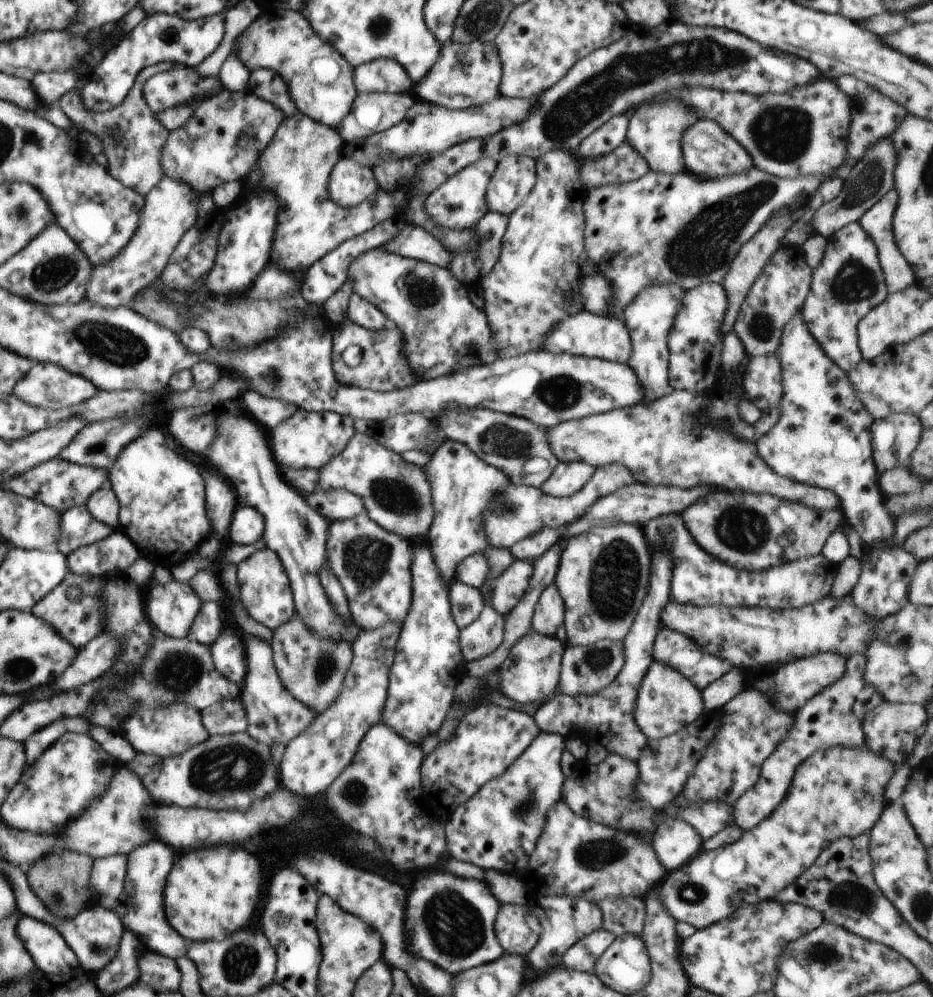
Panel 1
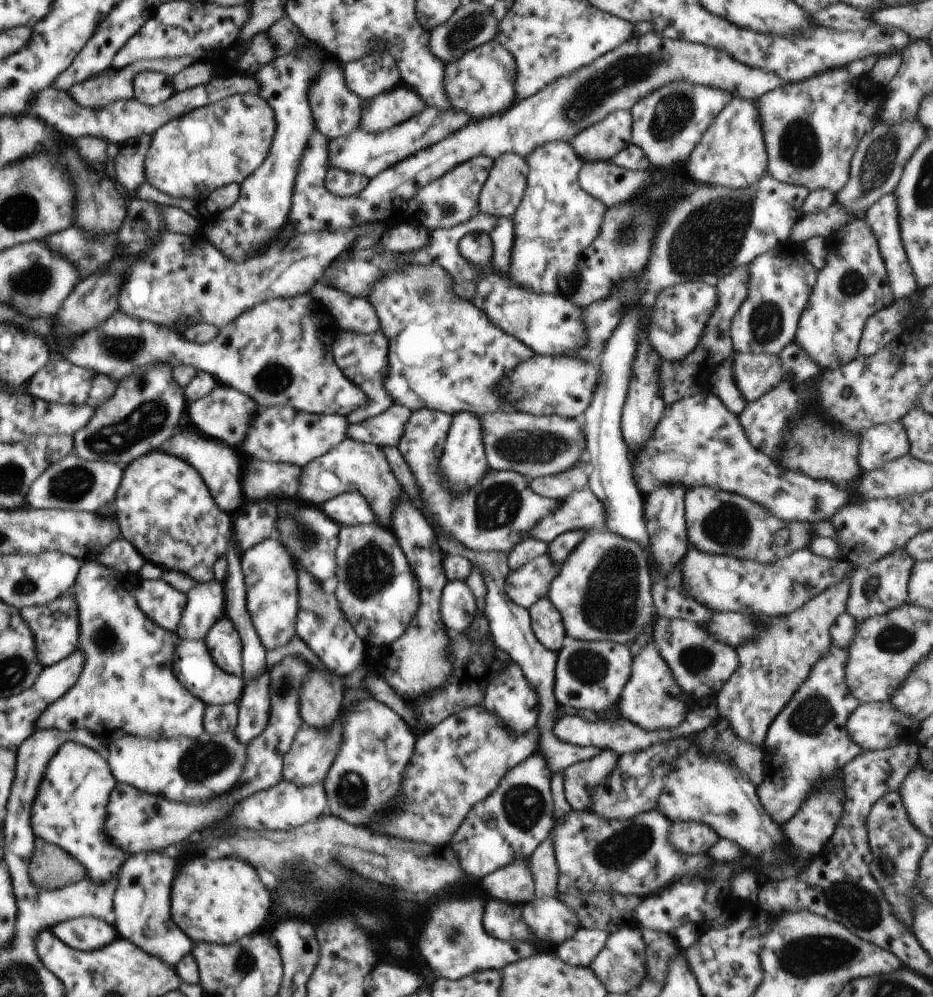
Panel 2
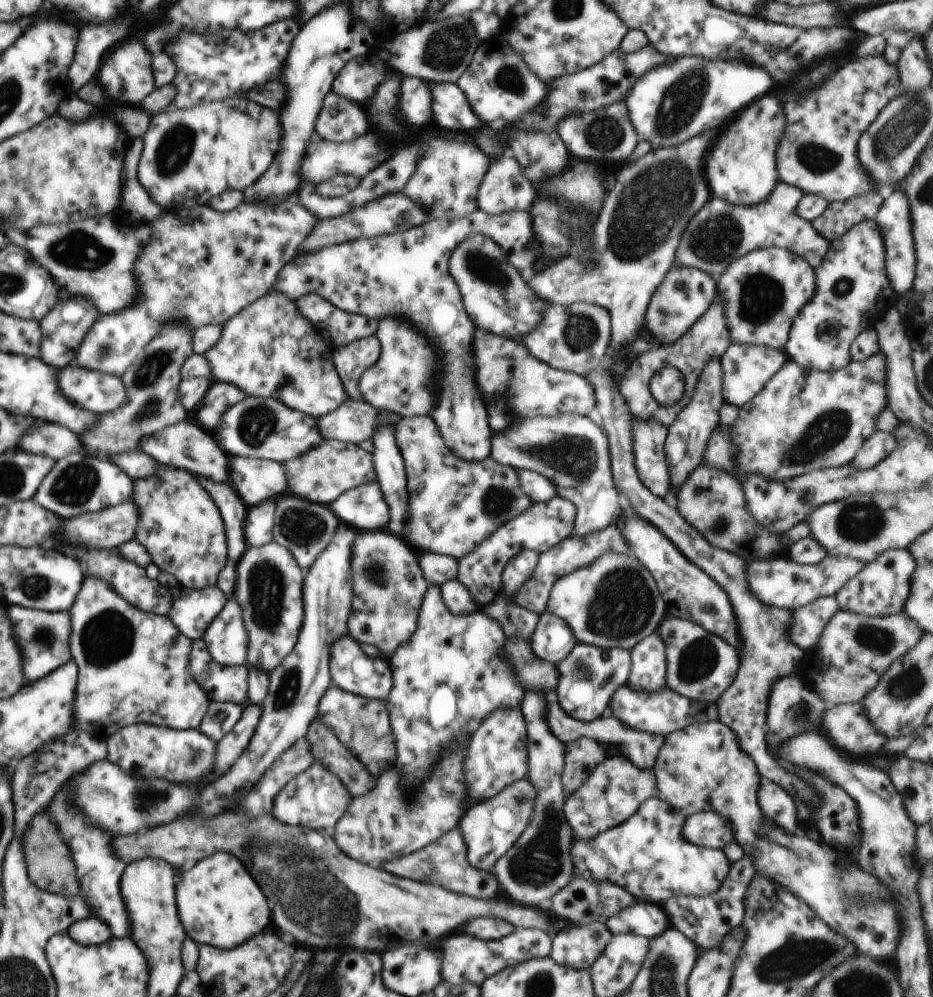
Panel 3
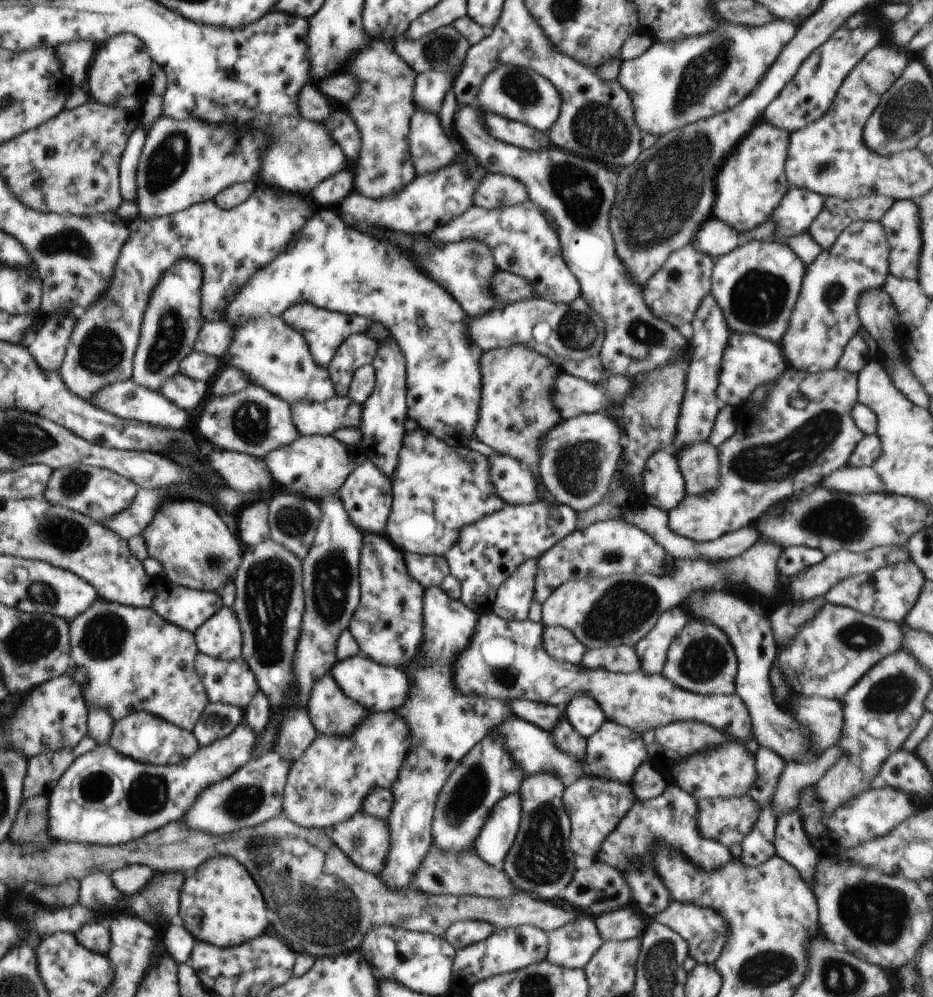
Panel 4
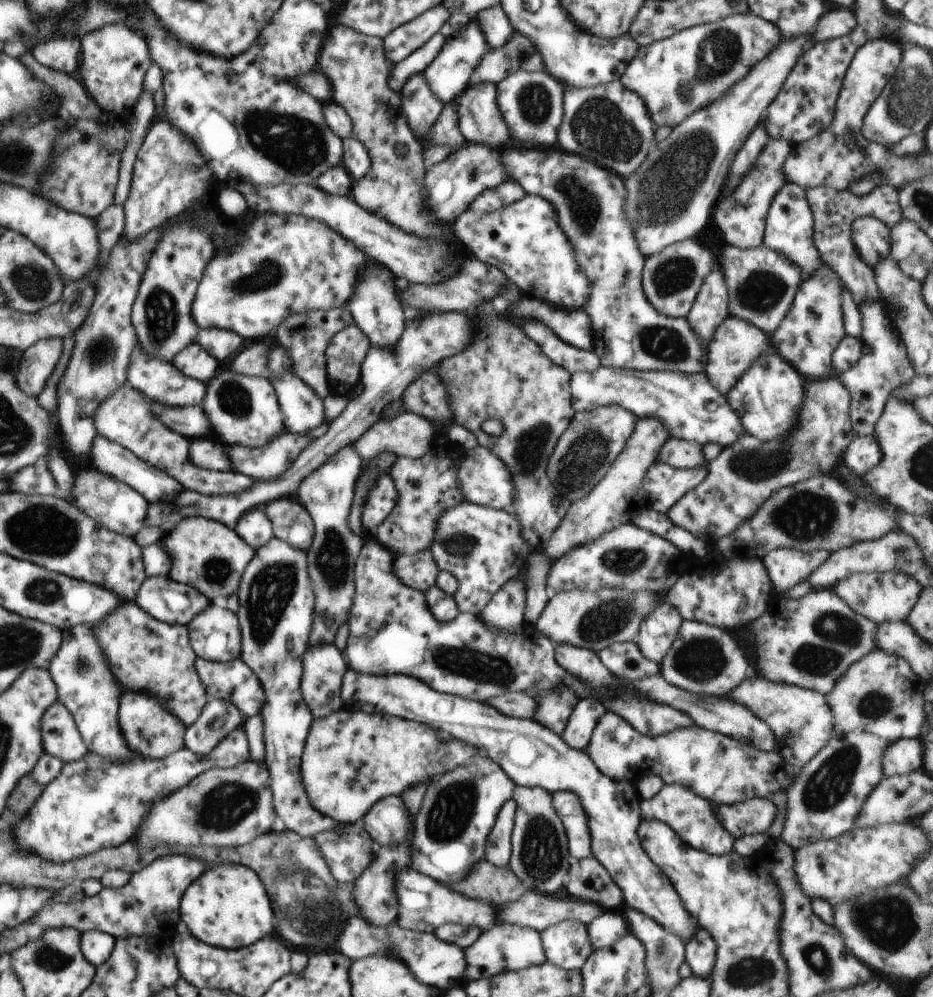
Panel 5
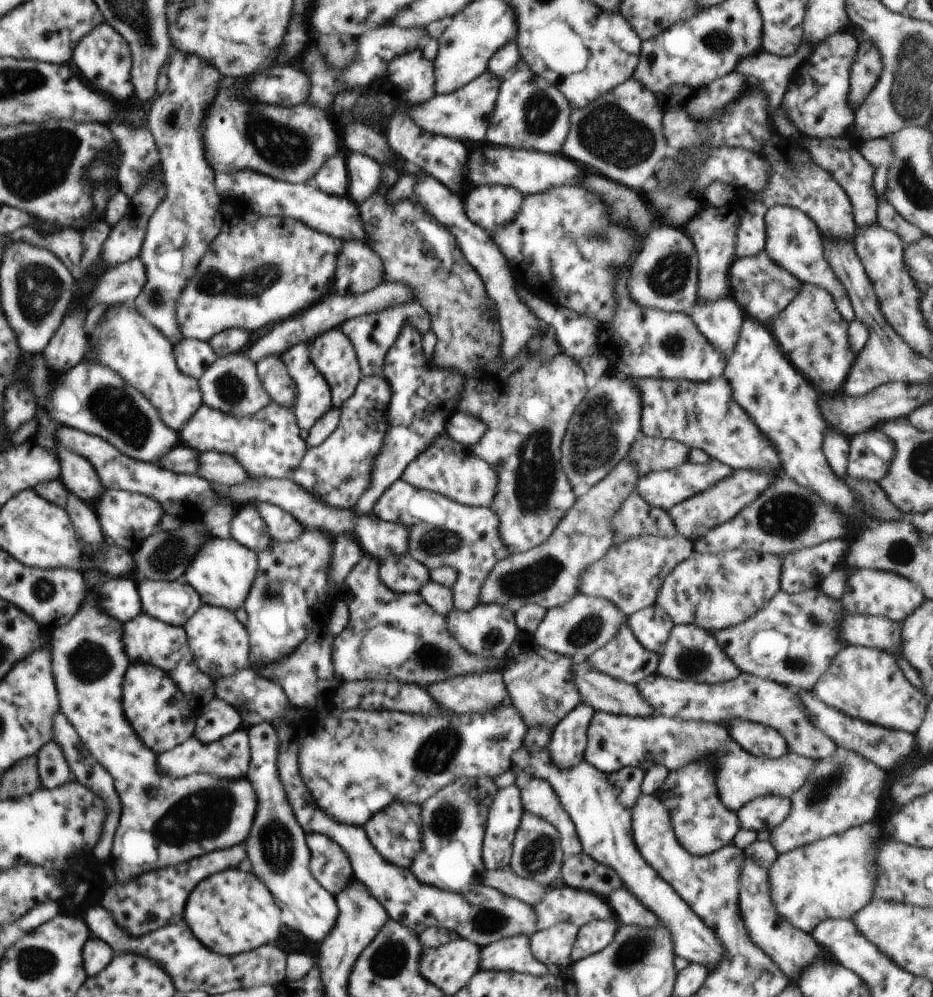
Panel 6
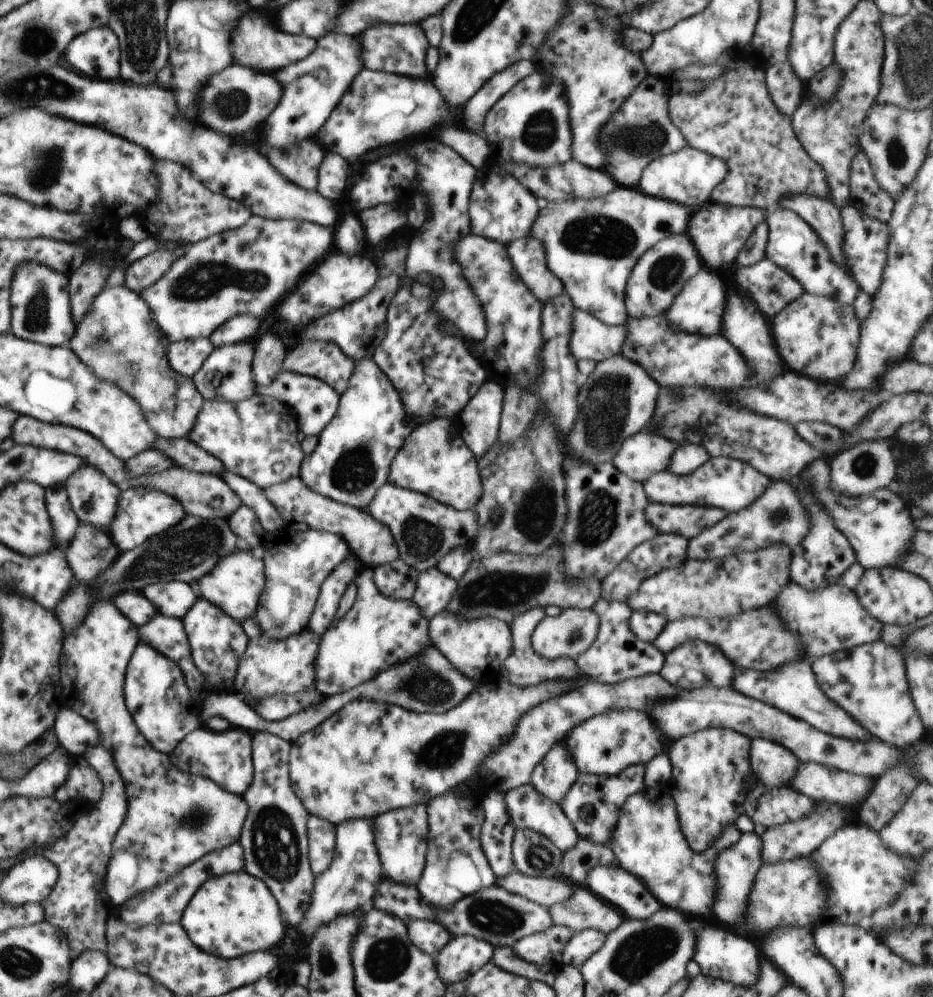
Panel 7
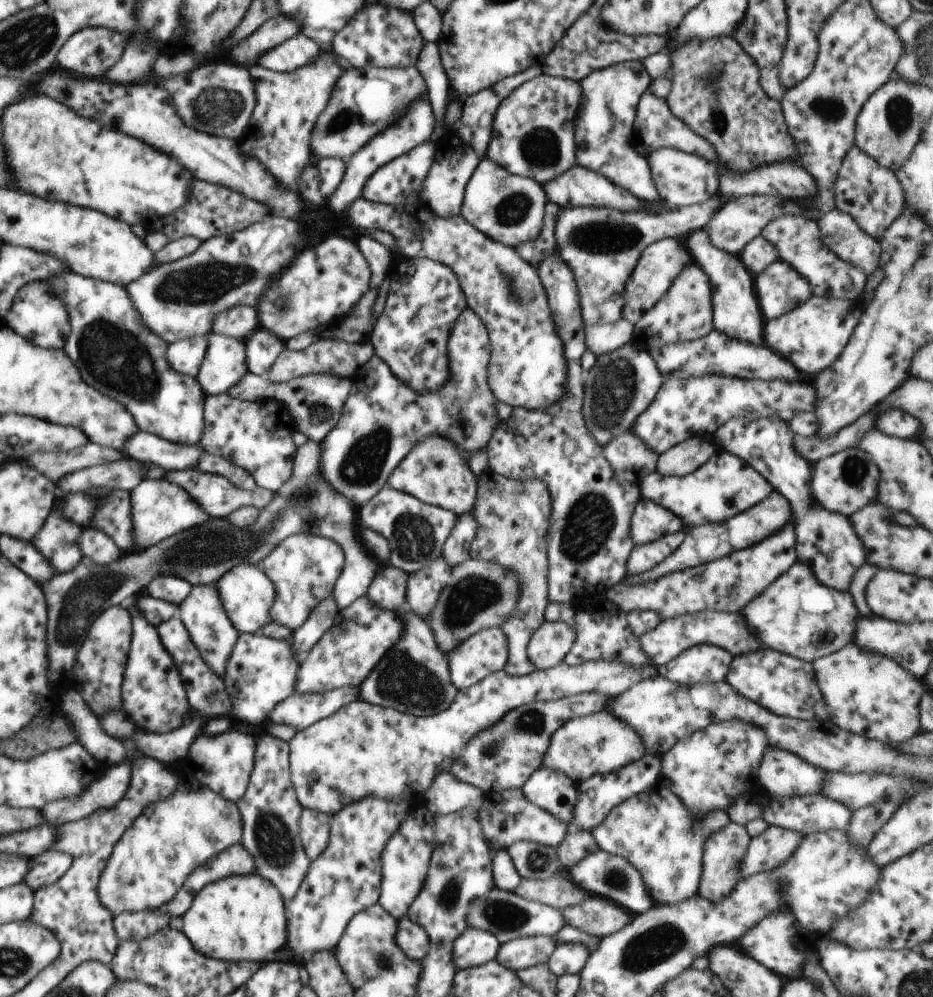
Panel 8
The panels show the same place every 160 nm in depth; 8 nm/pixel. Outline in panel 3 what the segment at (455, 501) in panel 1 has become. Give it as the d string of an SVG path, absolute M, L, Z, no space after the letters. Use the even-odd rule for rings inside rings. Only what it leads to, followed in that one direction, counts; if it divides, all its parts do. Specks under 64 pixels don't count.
M478 208L464 218L452 218L452 220L434 219L426 222L418 228L412 228L406 232L382 235L376 238L363 238L339 245L328 245L317 249L312 254L300 256L286 264L278 274L278 290L284 292L289 299L299 299L304 294L321 294L329 303L349 313L363 314L368 318L380 320L383 316L393 316L412 320L420 330L424 330L432 342L436 342L442 348L442 356L438 360L438 404L430 415L437 424L447 447L462 460L477 463L490 457L491 431L487 406L480 400L480 394L476 390L474 382L474 362L472 362L472 338L474 338L474 324L468 318L461 292L452 280L448 272L448 258L452 250L464 239L475 234L486 234L501 246L507 261L519 271L532 268L534 260L543 259L543 253L535 241L532 217L528 211L510 211L499 215L491 215Z

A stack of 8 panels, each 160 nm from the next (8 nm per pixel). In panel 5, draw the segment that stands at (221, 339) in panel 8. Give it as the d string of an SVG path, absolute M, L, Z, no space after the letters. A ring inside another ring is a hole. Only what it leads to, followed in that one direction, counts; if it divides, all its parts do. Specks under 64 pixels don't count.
M229 368L217 373L206 384L207 391L201 407L208 417L214 438L226 446L242 445L256 448L266 446L285 429L284 415L273 384L267 378L233 373Z

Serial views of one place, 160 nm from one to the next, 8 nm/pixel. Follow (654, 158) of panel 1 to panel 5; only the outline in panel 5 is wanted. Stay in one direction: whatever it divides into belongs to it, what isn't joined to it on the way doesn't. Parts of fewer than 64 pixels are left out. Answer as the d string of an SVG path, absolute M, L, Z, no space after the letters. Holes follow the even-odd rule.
M756 13L732 15L713 23L681 30L668 38L639 47L634 58L628 63L620 82L642 98L656 128L662 125L674 127L691 114L708 108L714 100L724 96L728 88L732 88L732 84L742 80L756 62L766 58L778 46L780 38L782 36L776 24L759 17Z

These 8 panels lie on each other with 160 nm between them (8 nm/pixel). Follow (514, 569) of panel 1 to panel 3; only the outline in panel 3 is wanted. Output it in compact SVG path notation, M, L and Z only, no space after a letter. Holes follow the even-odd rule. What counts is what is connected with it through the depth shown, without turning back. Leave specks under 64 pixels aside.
M611 524L605 529L585 537L568 537L562 542L559 542L554 548L539 553L535 571L532 572L532 576L524 582L523 586L519 588L519 591L515 594L515 600L521 607L540 615L547 610L547 602L549 601L551 588L559 578L573 573L579 568L588 566L590 563L594 563L596 559L599 559L600 555L603 555L603 552L630 553L627 542L620 532L620 527L618 524Z

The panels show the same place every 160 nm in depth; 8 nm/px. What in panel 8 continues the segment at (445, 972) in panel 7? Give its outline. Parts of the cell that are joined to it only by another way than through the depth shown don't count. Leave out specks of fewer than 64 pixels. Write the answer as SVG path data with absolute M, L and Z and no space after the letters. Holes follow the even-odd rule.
M467 926L453 942L453 963L460 970L494 961L500 945L499 940L492 933Z

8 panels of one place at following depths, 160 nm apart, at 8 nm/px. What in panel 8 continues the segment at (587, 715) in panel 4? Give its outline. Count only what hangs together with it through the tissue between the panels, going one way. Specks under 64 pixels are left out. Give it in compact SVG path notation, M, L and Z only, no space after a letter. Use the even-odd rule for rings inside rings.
M540 766L521 789L531 803L537 804L570 825L578 800L578 791L576 783L569 776Z

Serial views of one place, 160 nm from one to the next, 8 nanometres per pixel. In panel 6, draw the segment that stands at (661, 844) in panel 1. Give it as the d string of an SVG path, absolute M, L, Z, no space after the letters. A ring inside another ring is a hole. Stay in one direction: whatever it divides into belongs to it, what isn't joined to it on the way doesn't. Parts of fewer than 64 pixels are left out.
M766 795L747 802L736 816L739 820L739 828L762 832L771 831L774 827L784 822L791 807L789 797L779 797L776 795Z

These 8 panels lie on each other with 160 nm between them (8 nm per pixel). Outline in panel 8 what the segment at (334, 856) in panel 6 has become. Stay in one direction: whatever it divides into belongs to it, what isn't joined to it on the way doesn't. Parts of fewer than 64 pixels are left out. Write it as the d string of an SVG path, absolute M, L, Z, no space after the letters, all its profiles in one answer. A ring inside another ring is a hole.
M304 809L301 812L300 836L305 853L310 860L316 860L328 846L331 817L316 809Z

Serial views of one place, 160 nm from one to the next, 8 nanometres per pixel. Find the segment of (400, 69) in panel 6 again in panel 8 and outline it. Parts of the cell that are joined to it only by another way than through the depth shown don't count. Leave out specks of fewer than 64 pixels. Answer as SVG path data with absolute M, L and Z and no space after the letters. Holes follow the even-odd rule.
M372 3L365 5L335 34L331 50L338 54L338 58L346 60L348 66L354 68L364 68L368 65L406 68L416 66L425 43L410 13Z

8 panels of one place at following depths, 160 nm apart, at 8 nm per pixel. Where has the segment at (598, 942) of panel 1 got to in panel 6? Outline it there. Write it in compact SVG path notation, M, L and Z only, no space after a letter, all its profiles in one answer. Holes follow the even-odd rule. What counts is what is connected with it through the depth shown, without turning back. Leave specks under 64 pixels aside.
M557 922L550 928L534 932L530 936L532 954L548 967L550 973L565 976L570 980L573 958L571 957L574 943L577 939L579 926L573 922Z

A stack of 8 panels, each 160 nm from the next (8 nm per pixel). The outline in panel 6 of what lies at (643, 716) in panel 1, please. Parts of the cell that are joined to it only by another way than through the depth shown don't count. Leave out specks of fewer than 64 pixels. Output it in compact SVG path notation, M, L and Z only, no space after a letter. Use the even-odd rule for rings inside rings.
M652 605L631 613L627 624L636 640L650 652L660 653L674 628L671 616L660 606Z

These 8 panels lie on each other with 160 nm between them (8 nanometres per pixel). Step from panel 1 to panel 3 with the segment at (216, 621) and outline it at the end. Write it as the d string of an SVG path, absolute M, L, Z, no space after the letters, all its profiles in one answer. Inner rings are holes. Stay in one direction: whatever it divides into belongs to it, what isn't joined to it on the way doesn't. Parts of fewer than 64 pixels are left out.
M178 585L170 591L173 605L168 618L193 642L202 640L208 625L219 615L228 600L217 585L200 590Z

